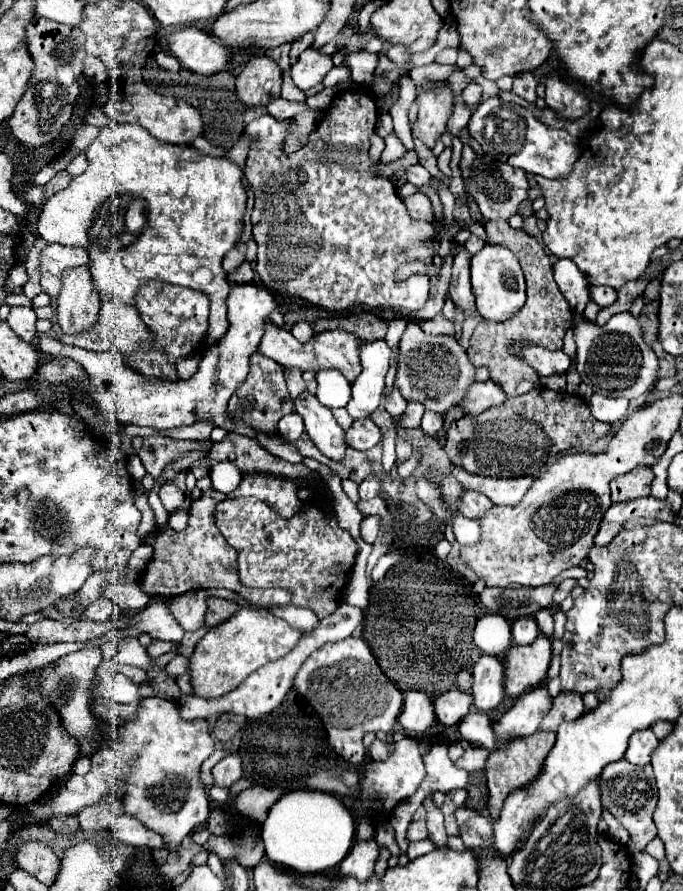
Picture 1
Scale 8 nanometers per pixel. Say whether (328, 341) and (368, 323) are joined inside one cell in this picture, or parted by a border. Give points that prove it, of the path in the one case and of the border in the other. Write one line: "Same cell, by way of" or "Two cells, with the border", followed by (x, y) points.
Two cells, with the border (314, 335), (322, 334), (326, 331), (342, 329), (345, 330), (345, 332), (350, 332), (351, 334), (358, 336), (359, 340), (362, 340), (362, 343)

